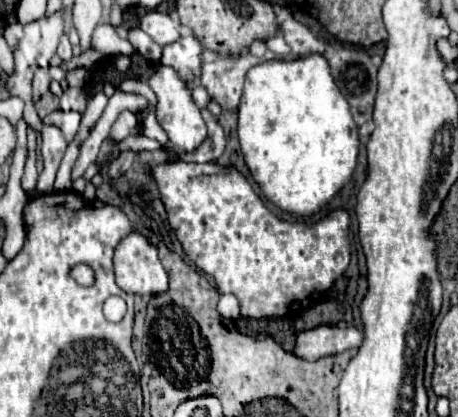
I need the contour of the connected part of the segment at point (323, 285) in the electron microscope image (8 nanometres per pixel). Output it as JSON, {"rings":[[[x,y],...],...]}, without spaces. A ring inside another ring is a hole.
{"rings":[[[169,162],[155,168],[155,180],[168,222],[175,230],[185,254],[215,278],[219,292],[235,294],[241,316],[245,318],[279,318],[287,316],[293,304],[307,300],[311,294],[327,292],[333,282],[347,270],[351,260],[349,214],[343,208],[329,212],[313,224],[287,222],[277,218],[255,194],[249,180],[235,166],[219,166],[217,162]]]}

